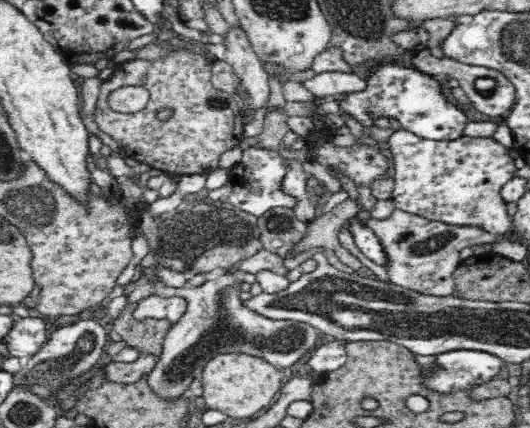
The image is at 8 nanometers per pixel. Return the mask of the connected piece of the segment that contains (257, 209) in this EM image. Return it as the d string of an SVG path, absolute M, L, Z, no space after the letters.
M250 145L243 148L242 160L229 170L229 181L222 187L210 191L207 198L212 203L228 204L240 211L255 215L259 218L269 209L282 207L294 210L298 199L287 195L282 189L282 181L288 173L286 159L275 149L264 149Z

